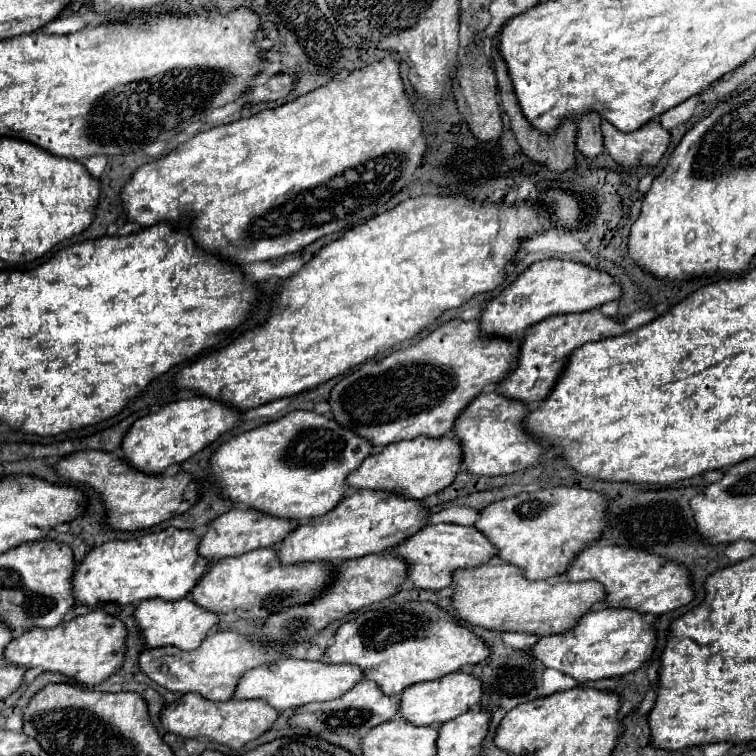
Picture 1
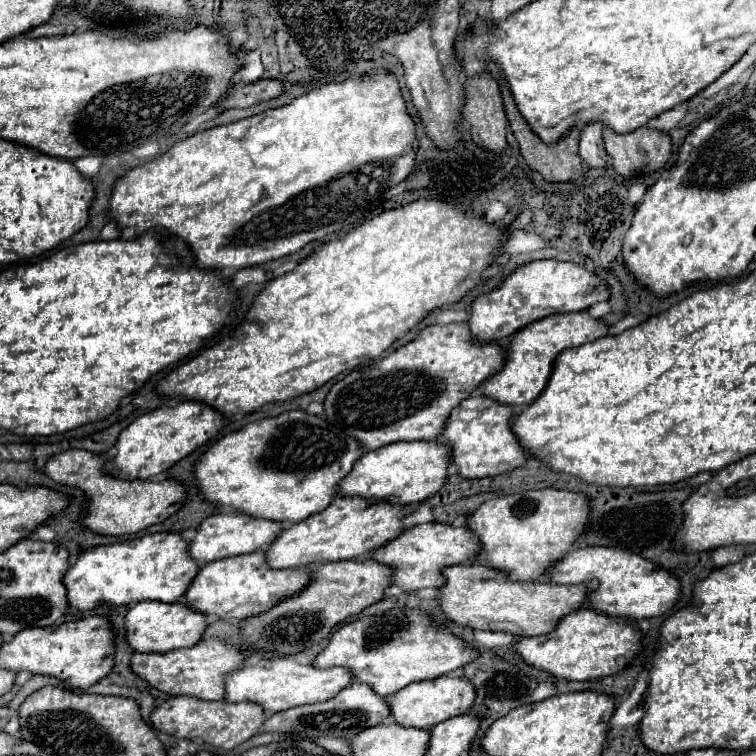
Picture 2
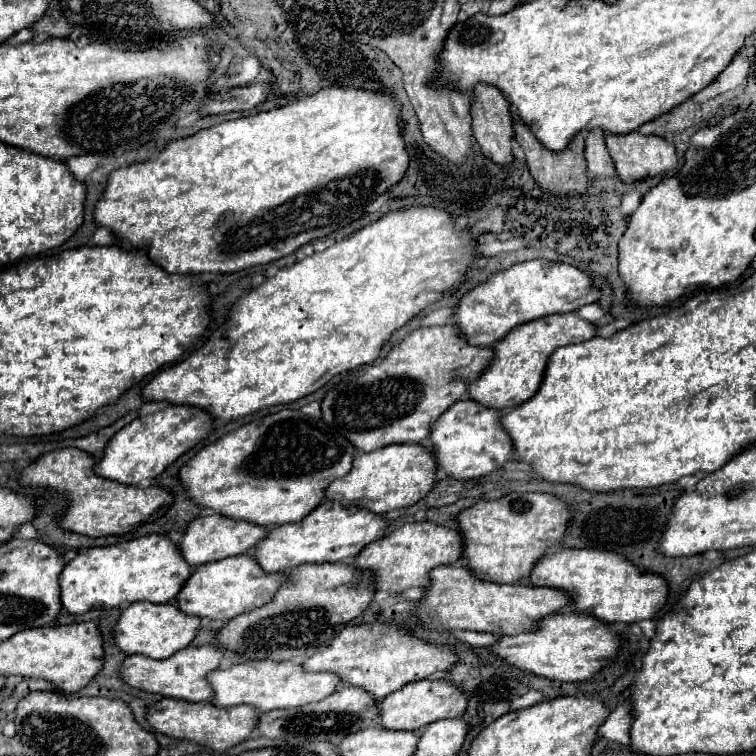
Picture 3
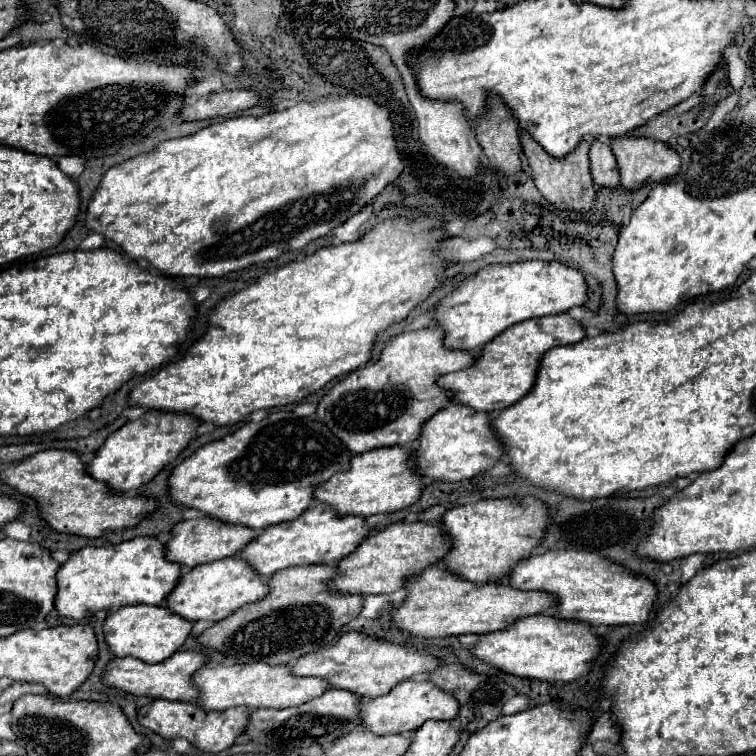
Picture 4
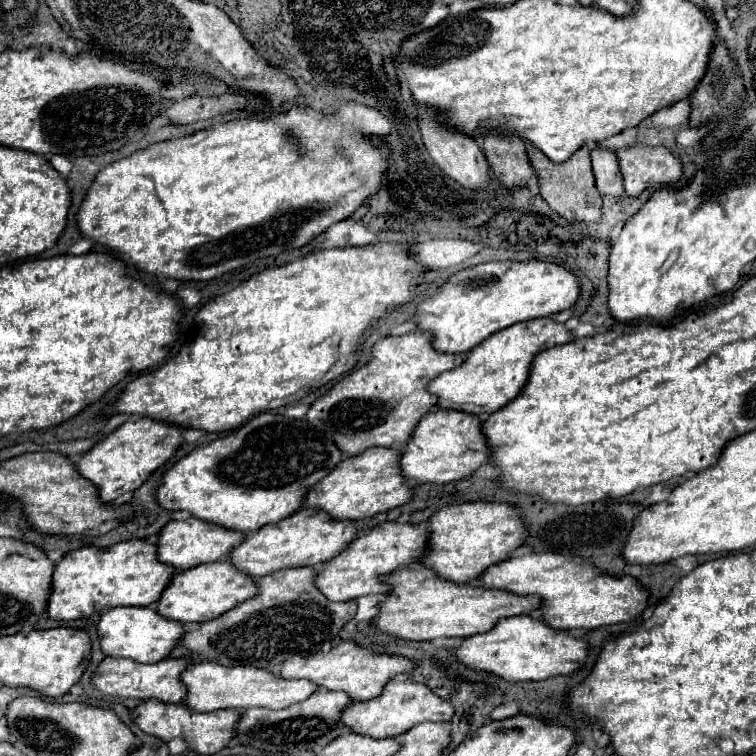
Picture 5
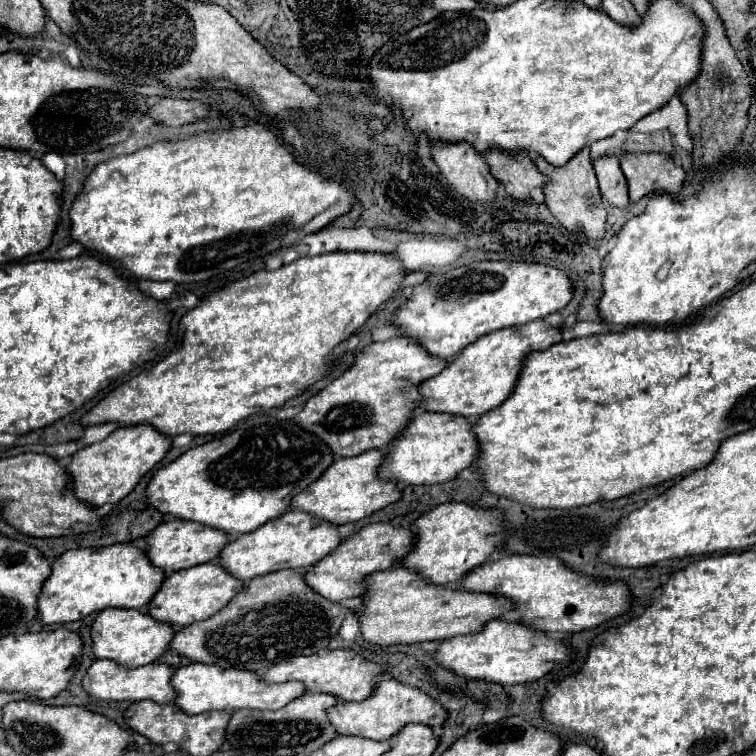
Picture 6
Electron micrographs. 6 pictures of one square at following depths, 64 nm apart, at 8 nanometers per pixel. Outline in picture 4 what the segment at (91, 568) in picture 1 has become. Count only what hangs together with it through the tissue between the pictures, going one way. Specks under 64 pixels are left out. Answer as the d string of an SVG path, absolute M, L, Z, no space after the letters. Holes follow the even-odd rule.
M134 538L110 548L82 548L64 562L56 574L56 610L66 618L84 618L98 610L122 608L128 604L164 604L180 580L182 566L166 558L166 546L154 538Z

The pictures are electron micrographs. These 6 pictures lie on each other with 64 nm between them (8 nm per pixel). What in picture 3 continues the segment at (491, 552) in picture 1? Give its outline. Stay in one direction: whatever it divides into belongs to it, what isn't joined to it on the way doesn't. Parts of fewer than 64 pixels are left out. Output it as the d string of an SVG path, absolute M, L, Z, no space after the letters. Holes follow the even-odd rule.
M434 522L404 524L384 538L368 544L356 558L358 568L376 572L376 588L390 592L404 592L408 588L426 588L430 584L430 570L442 564L456 564L462 560L464 538L458 530Z

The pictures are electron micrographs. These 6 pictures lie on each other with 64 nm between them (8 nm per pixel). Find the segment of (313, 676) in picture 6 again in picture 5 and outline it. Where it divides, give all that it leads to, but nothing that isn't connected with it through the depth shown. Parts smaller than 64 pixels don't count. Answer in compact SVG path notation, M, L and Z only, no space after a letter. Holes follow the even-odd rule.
M348 640L334 646L328 654L318 652L312 656L294 656L282 664L282 670L278 674L282 678L306 678L326 690L342 690L352 700L368 700L368 698L376 698L394 676L408 674L412 668L414 668L414 662L404 656L372 652Z

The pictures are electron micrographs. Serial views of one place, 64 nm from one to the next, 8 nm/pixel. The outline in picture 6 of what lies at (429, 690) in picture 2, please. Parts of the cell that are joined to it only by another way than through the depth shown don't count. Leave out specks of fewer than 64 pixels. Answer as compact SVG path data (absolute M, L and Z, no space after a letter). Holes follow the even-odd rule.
M386 678L380 682L378 690L370 698L366 698L364 702L340 702L328 710L328 718L330 724L338 730L338 734L362 736L370 740L390 740L396 732L400 732L400 728L404 728L404 724L410 722L428 724L432 728L442 726L448 718L448 710L420 688Z

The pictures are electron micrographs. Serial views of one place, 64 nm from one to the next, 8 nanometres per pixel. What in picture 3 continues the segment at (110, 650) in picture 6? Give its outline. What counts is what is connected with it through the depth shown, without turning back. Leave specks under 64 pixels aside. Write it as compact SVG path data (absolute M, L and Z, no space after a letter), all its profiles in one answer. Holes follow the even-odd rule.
M134 602L128 606L116 624L116 646L126 654L144 654L148 658L168 658L174 652L186 648L198 634L200 618L180 612L174 604Z

